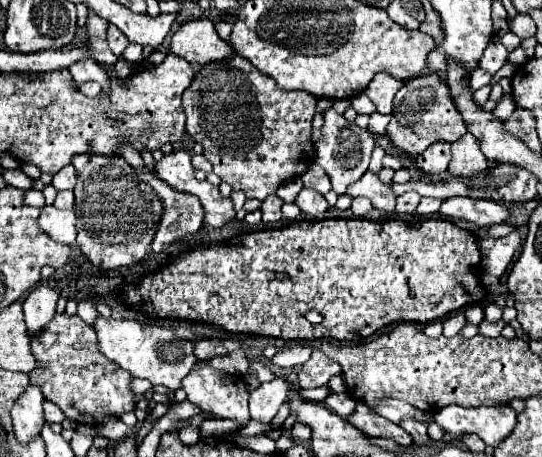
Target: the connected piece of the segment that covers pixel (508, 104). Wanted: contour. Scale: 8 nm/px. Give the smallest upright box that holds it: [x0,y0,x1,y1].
[492,94,516,121]

